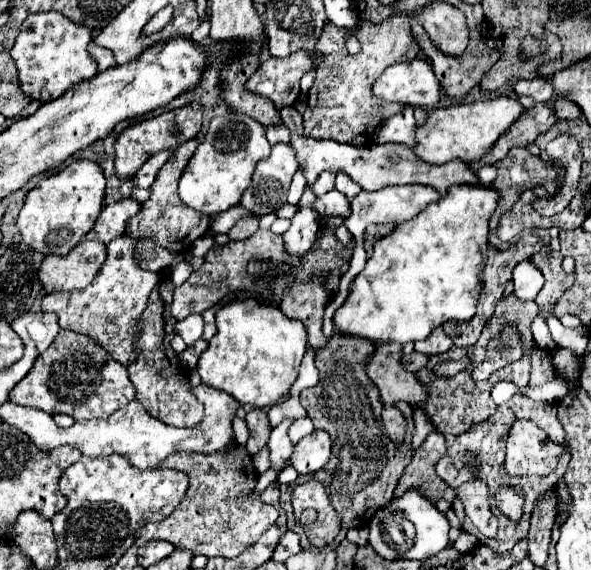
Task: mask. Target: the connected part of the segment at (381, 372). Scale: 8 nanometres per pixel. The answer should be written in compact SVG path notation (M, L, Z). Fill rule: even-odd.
M384 343L376 345L374 357L368 361L368 377L376 383L382 395L382 403L386 409L386 419L396 417L396 401L420 403L428 399L428 387L416 377L416 373L408 373L400 365L402 345L400 343Z

